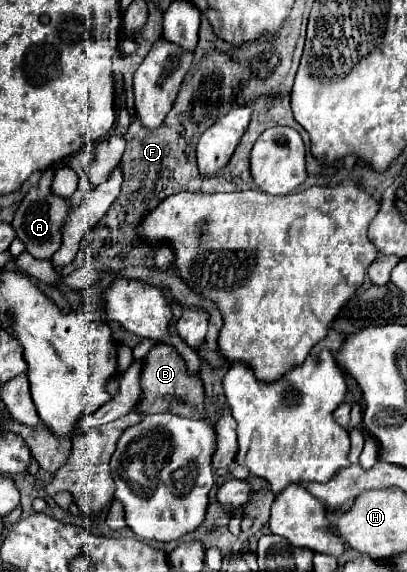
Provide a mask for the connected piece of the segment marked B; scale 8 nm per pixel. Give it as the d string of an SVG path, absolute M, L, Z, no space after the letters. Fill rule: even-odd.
M160 342L148 352L148 356L144 360L144 402L140 404L140 412L164 412L164 406L170 412L176 412L186 418L200 418L202 408L204 408L204 384L202 384L202 378L198 372L196 374L188 372L186 360L176 352L176 348ZM170 396L186 400L188 404L196 406L198 412L190 412L188 408L170 404Z

